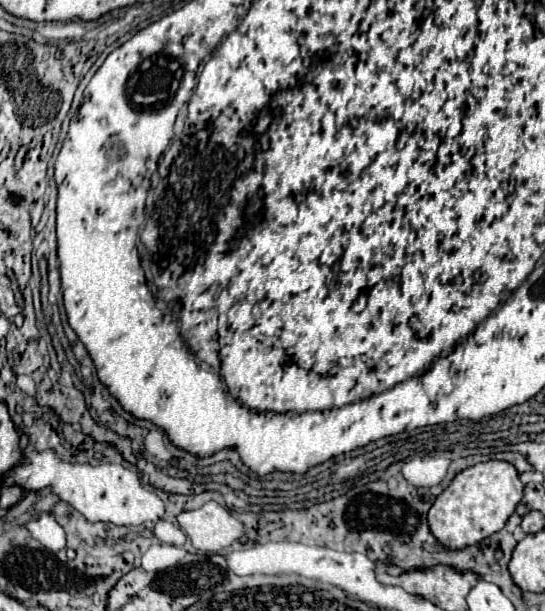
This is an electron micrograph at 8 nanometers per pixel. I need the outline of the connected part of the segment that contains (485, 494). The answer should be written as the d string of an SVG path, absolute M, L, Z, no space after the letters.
M488 460L464 468L454 476L450 486L434 500L428 512L428 524L436 540L446 548L460 550L498 532L510 514L514 512L516 504L520 502L524 492L524 484L520 482L518 470L504 460Z

